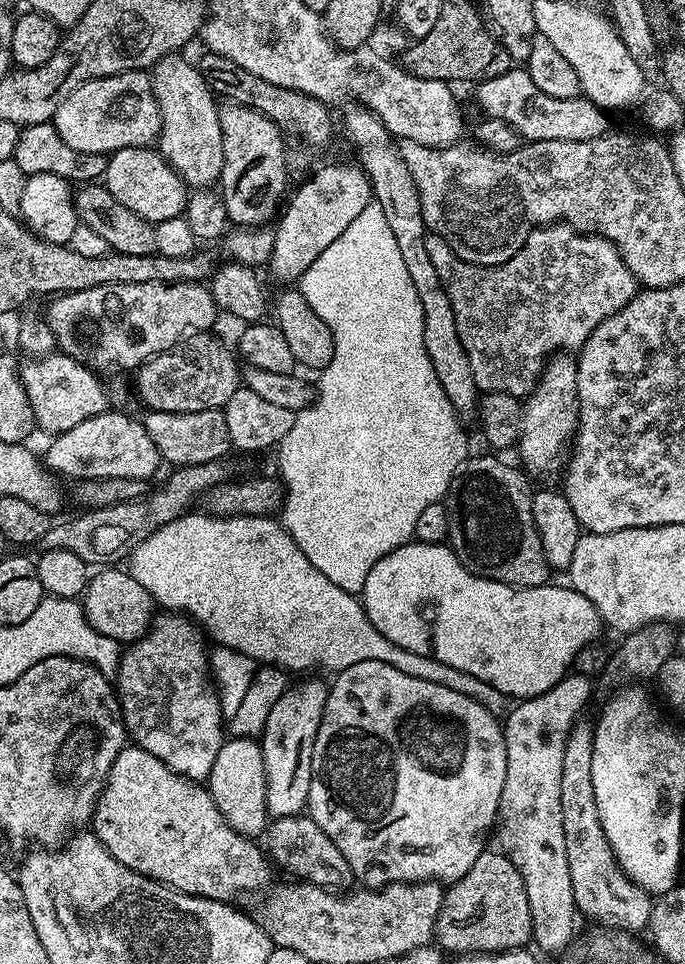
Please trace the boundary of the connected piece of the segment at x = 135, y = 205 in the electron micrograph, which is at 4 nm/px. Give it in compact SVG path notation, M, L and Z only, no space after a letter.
M152 146L123 148L111 153L108 156L108 165L104 171L102 183L105 188L110 190L110 194L114 194L114 198L118 198L118 202L122 202L122 206L134 210L134 214L138 214L138 218L146 218L146 222L150 222L154 226L158 222L166 222L166 218L183 216L184 207L188 205L190 195L190 189L184 179L167 164L159 151Z

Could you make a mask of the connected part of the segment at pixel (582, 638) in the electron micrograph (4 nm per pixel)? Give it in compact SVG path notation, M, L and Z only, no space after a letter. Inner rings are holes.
M409 542L403 544L398 550L386 554L386 558L374 562L374 570L370 570L370 574L366 574L362 603L364 613L368 615L370 622L374 622L378 634L390 638L390 642L394 642L394 646L402 646L402 650L414 650L414 654L433 656L438 662L446 662L446 666L454 666L454 670L466 670L466 674L474 674L474 678L482 678L482 682L490 682L490 686L494 686L494 690L498 690L502 695L516 702L529 700L546 690L550 690L550 686L554 686L562 677L569 675L570 669L576 663L578 650L582 650L582 646L593 643L599 637L596 635L599 634L602 624L594 602L590 602L590 598L578 594L572 587L559 588L555 582L549 582L537 588L512 588L509 584L476 576L456 557L455 552L447 543ZM560 636L568 643L568 648L560 648Z

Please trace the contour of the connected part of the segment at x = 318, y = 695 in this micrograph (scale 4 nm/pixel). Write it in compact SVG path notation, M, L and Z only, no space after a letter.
M300 678L297 682L289 683L288 689L282 694L282 698L278 698L278 702L274 702L274 707L270 709L270 718L266 718L266 726L264 727L263 736L259 737L258 743L262 750L262 762L266 766L266 806L268 807L269 817L278 816L299 816L308 807L308 795L310 794L310 770L312 769L312 751L314 750L314 738L318 738L318 726L322 722L322 714L326 710L326 702L328 701L327 683L323 684L320 680L304 680L308 678Z

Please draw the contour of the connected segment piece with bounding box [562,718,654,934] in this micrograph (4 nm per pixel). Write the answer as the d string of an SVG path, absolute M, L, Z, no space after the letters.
M591 719L577 720L566 740L566 755L562 758L562 830L566 837L566 859L570 861L576 911L583 915L585 912L592 920L600 920L596 922L601 925L640 934L648 928L654 900L622 870L606 838L606 830L602 830L602 818L598 818L598 802L594 798L595 733Z

